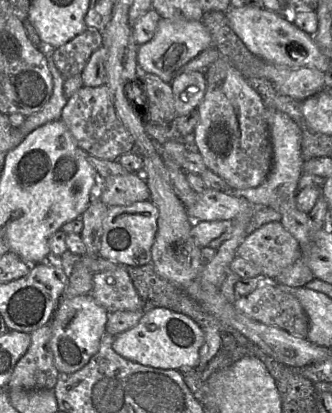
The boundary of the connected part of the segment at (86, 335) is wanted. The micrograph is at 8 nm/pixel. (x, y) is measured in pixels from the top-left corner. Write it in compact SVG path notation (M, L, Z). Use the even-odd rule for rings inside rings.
M90 294L60 300L50 321L50 347L60 373L74 373L89 362L99 349L107 320L108 312Z

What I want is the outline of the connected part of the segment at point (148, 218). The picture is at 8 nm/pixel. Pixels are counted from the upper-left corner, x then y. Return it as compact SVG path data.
M152 200L128 206L111 206L103 221L99 255L123 266L143 266L152 263L152 245L158 231L159 209Z

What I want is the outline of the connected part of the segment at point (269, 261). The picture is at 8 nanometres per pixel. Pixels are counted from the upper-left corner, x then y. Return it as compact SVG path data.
M273 221L248 234L237 254L260 268L261 275L276 279L301 257L301 247L281 221Z

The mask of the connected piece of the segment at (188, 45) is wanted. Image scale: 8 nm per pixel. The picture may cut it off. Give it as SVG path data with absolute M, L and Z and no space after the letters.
M161 18L154 37L138 48L137 63L139 70L155 74L163 81L172 83L188 62L196 58L208 47L211 47L211 42L211 35L202 20Z

